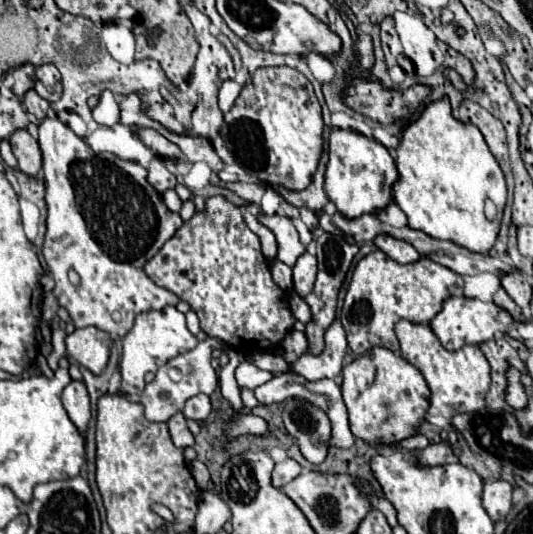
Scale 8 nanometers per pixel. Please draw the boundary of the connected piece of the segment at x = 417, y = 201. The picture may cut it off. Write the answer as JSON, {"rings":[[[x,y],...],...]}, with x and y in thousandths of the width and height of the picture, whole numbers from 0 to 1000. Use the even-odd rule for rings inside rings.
{"rings":[[[827,184],[824,191],[812,191],[797,202],[790,221],[760,240],[752,255],[752,270],[745,277],[745,315],[749,315],[749,341],[741,345],[741,378],[760,397],[764,416],[779,431],[794,431],[809,446],[820,449],[842,449],[857,461],[869,461],[884,472],[914,476],[936,438],[940,404],[951,375],[951,348],[944,322],[925,296],[921,281],[914,277],[906,251],[887,232],[869,232],[850,221],[846,199],[839,184]],[[921,375],[932,386],[932,408],[914,412],[910,408],[910,378]]]}

